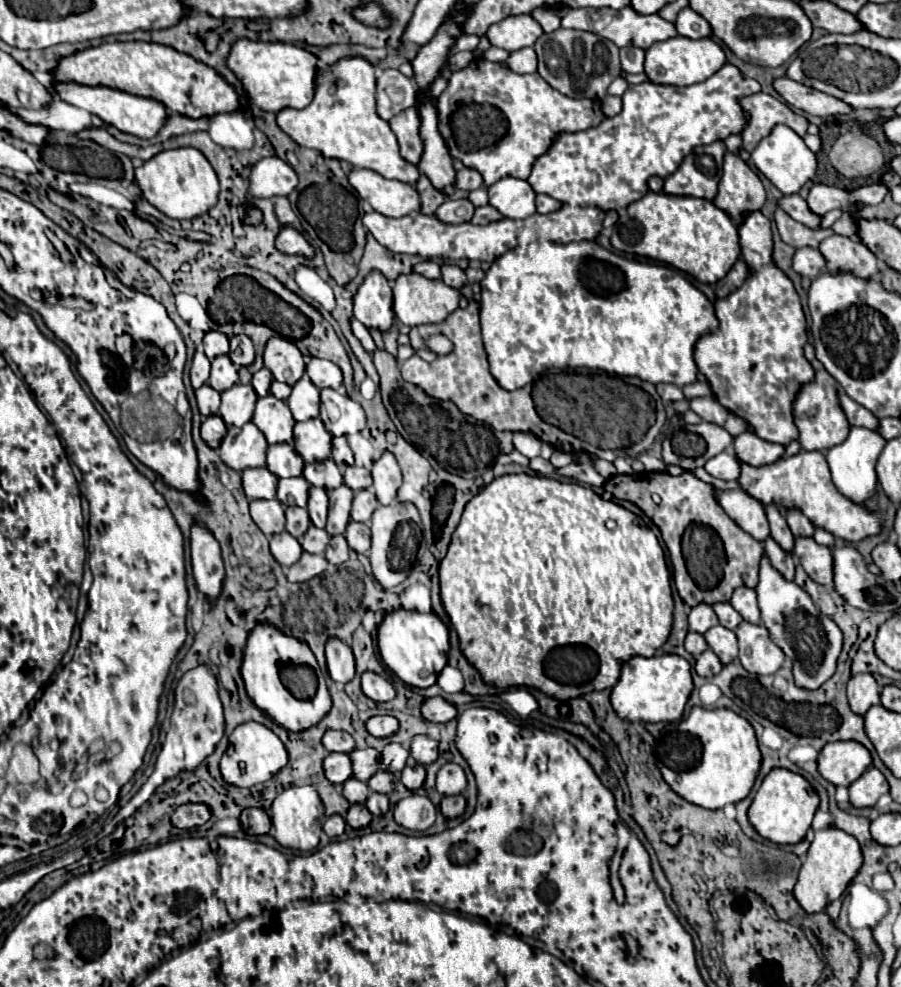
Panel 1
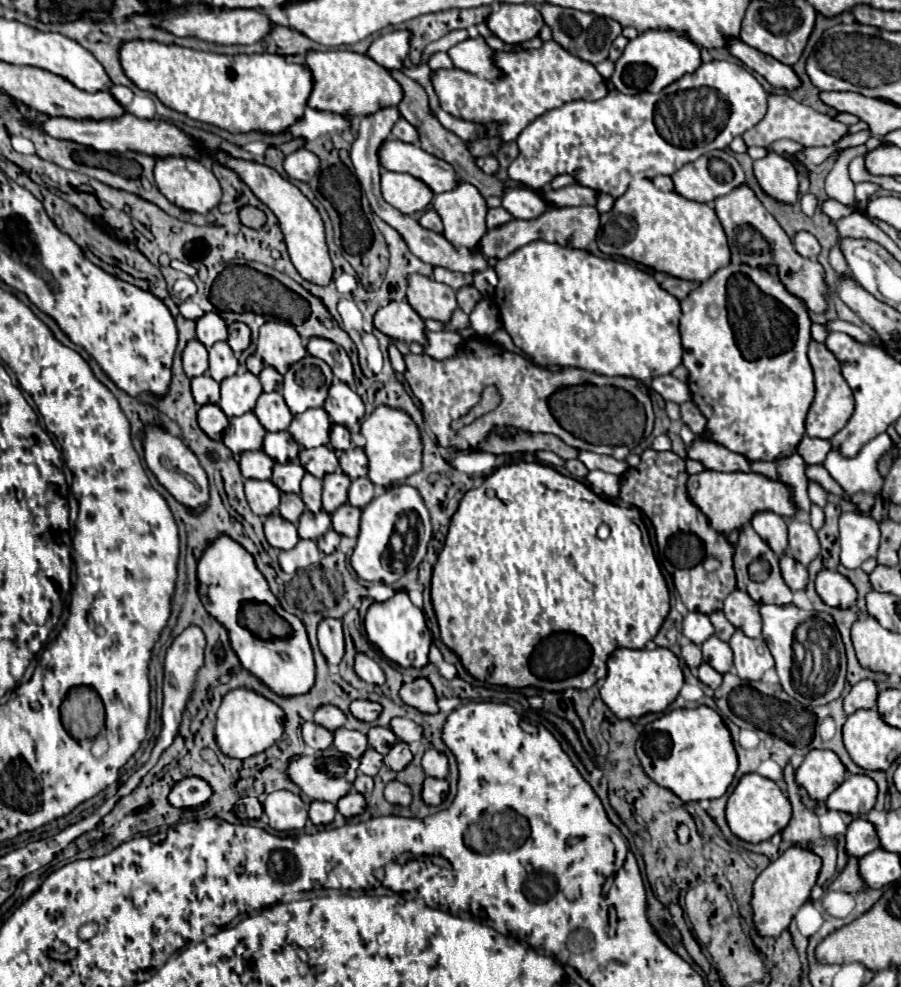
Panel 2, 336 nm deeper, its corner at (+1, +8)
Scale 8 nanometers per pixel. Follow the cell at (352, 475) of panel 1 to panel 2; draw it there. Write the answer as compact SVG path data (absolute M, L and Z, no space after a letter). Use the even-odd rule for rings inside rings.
M352 447L348 451L338 453L338 461L340 461L342 471L350 479L358 479L358 477L368 475L368 459L366 459L366 453L360 447Z

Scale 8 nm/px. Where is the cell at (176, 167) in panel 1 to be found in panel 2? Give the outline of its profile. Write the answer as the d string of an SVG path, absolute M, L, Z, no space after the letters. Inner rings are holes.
M190 157L156 159L154 177L156 177L156 185L162 191L162 195L186 211L196 211L196 213L204 215L220 204L222 197L220 183L214 177L212 169L208 169L204 165L204 161L200 161L200 159L190 159Z

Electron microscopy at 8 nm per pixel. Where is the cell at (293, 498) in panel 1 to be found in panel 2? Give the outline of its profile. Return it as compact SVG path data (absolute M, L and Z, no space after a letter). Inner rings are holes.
M276 463L272 483L284 493L300 493L300 481L304 477L304 467L300 463Z

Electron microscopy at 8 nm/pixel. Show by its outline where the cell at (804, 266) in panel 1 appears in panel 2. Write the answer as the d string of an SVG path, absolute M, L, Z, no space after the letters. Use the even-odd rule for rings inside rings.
M798 231L794 235L794 247L796 251L802 255L802 257L810 257L810 259L816 259L818 253L820 253L820 243L816 241L816 237L808 231Z

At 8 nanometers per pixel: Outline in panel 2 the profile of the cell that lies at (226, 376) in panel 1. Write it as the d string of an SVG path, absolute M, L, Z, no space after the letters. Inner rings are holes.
M218 341L216 345L212 345L212 349L210 349L210 369L208 369L210 377L220 383L222 379L234 375L236 369L238 369L238 361L232 355L230 345L226 341Z

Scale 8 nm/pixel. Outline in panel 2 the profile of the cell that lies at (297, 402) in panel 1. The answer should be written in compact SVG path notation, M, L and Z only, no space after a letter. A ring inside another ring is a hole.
M306 355L296 361L292 369L284 375L282 395L290 411L304 413L310 407L322 407L328 395L328 387L332 383L332 371L326 361Z

